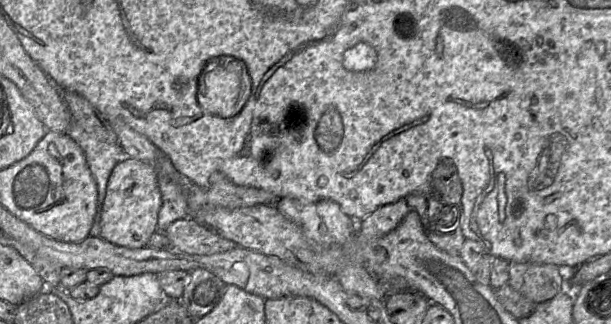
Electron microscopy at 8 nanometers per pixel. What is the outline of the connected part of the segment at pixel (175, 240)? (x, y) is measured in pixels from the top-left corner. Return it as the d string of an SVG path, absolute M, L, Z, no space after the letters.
M190 217L174 221L164 233L171 241L173 249L190 255L212 255L237 246Z

